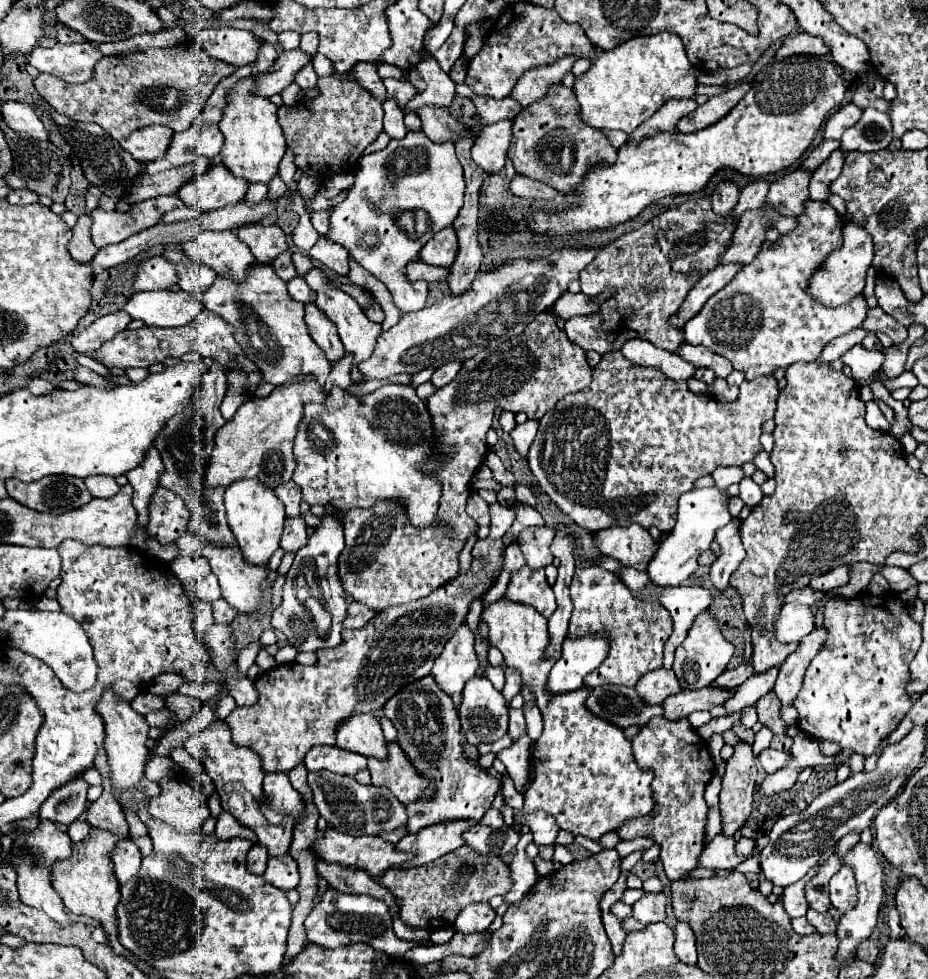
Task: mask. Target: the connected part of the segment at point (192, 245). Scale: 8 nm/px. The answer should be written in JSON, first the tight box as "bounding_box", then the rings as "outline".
{"bounding_box":[183,231,257,281],"outline":[[[203,231],[195,241],[187,241],[183,249],[197,263],[205,263],[221,277],[243,281],[251,263],[257,263],[247,245],[233,231]]]}

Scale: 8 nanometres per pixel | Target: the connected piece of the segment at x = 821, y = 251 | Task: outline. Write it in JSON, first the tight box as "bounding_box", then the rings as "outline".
{"bounding_box":[683,201,869,379],"outline":[[[809,201],[805,213],[797,221],[799,225],[795,231],[783,235],[767,251],[761,251],[751,265],[745,265],[745,269],[739,271],[727,287],[723,287],[719,293],[715,293],[715,297],[711,297],[711,301],[707,301],[707,305],[703,305],[699,317],[693,317],[683,327],[685,341],[689,345],[703,345],[713,353],[727,357],[737,371],[745,373],[745,379],[773,375],[777,369],[787,369],[797,361],[817,359],[829,341],[859,327],[869,309],[863,295],[853,297],[847,305],[839,307],[827,307],[807,295],[809,277],[813,277],[817,267],[827,259],[827,253],[839,249],[841,245],[843,219],[829,203]]]}

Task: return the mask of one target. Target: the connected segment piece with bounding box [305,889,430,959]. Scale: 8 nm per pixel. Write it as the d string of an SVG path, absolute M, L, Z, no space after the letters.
M329 889L321 901L313 907L313 911L309 913L309 917L305 919L305 929L307 929L307 939L309 943L317 943L323 945L327 949L337 949L341 945L349 945L349 943L367 943L373 945L375 953L387 953L391 959L403 959L403 955L421 945L430 945L429 941L403 941L393 933L391 927L391 913L389 907L379 901L373 899L369 895L351 895L351 893L341 893L337 889Z

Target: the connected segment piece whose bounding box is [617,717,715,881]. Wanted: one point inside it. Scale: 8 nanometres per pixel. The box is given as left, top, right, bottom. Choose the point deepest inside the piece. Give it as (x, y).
(681, 760)

